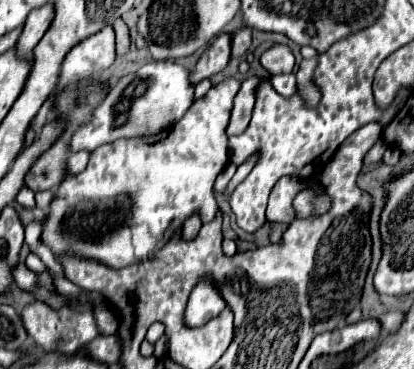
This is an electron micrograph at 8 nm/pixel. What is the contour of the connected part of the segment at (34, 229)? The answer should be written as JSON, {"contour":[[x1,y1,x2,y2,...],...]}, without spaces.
{"contour":[[33,221,25,227,24,241,28,244,30,251,36,254,49,270,54,271,61,278,65,277,63,267,55,260,52,251,42,243,41,233,42,223]]}

